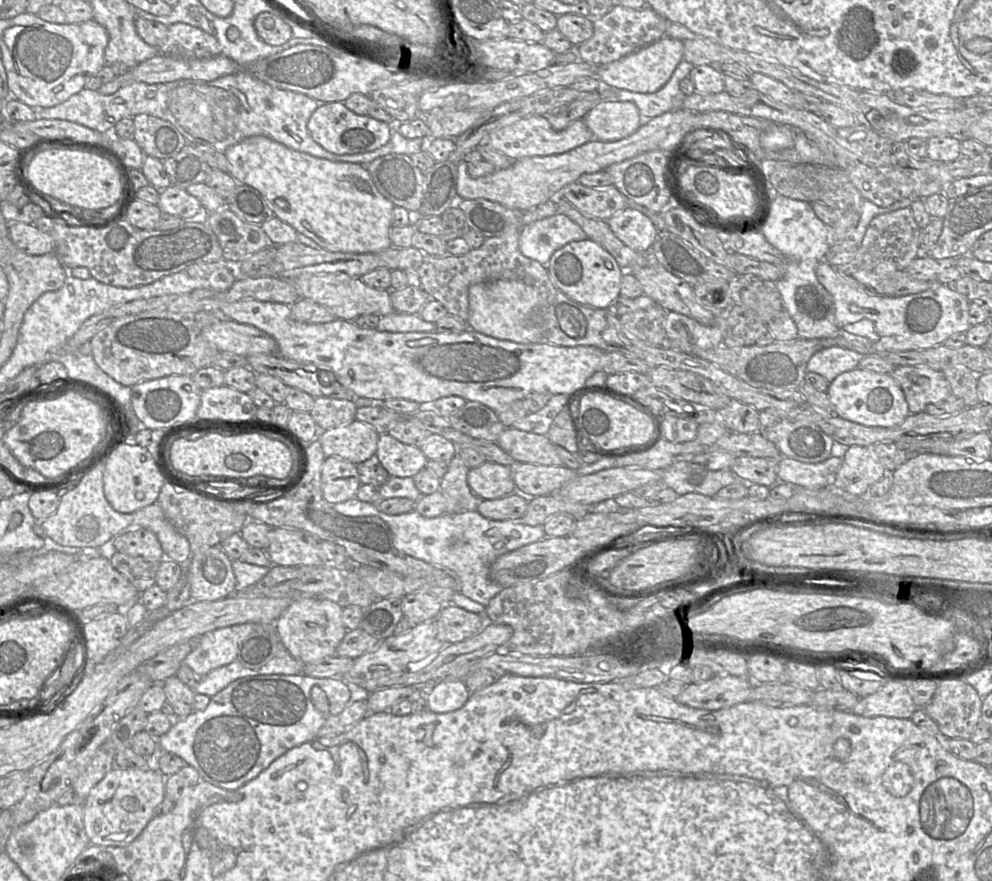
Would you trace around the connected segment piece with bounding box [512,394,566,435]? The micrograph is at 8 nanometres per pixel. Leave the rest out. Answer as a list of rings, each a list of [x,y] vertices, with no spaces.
[[[553,394],[541,410],[535,413],[528,413],[522,419],[515,421],[512,428],[546,435],[554,418],[563,409],[565,401],[566,394]]]

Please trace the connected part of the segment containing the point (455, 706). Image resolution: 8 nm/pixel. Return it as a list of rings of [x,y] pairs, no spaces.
[[[441,680],[425,688],[425,709],[446,713],[460,709],[470,696],[462,680]]]

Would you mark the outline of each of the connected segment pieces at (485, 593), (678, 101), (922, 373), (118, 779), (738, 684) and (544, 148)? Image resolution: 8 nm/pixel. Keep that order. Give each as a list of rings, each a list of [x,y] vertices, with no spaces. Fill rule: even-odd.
[[[356,497],[332,505],[336,511],[343,515],[380,517],[390,527],[393,543],[398,551],[434,567],[451,571],[457,581],[457,591],[485,607],[503,588],[489,585],[488,561],[508,549],[536,539],[542,539],[545,536],[541,526],[530,528],[527,524],[522,523],[520,519],[492,520],[484,517],[477,510],[445,513],[437,517],[426,518],[415,510],[397,515],[386,514],[377,508],[376,503],[362,502]],[[513,531],[519,534],[522,533],[521,538],[511,538]],[[494,534],[497,534],[497,536],[492,537]],[[506,538],[509,539],[506,540],[505,546],[495,551],[491,543],[497,540],[505,542]]]
[[[682,60],[669,81],[654,93],[636,93],[611,86],[600,87],[600,101],[630,101],[644,118],[654,118],[666,112],[681,109],[686,95],[680,90],[680,81],[690,75],[694,65]]]
[[[926,365],[895,366],[890,376],[900,385],[910,414],[924,412],[928,404],[951,396],[950,384],[943,372]]]
[[[113,767],[90,791],[83,803],[83,823],[90,844],[97,846],[127,846],[156,817],[156,808],[165,797],[165,776],[156,767],[133,769]]]
[[[715,675],[705,682],[687,685],[675,699],[692,708],[714,711],[748,701],[751,688],[748,678]]]
[[[533,115],[491,132],[488,145],[504,153],[509,158],[516,160],[522,157],[549,156],[565,153],[589,142],[593,138],[592,132],[588,129],[583,119],[575,120],[566,128],[556,131],[545,116]]]

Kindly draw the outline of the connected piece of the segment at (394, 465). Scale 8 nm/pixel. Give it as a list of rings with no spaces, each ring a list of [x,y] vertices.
[[[388,433],[379,435],[376,456],[390,476],[414,477],[428,459],[419,447],[400,442]]]

